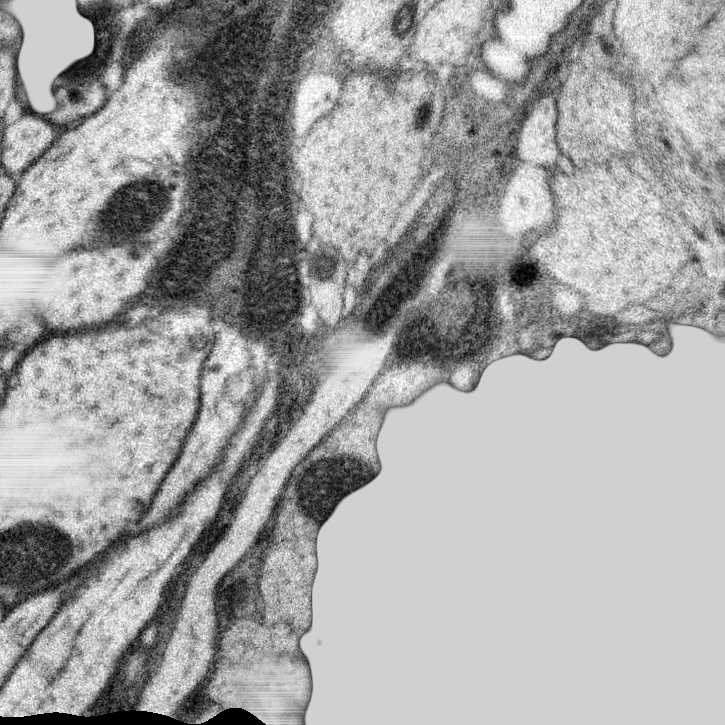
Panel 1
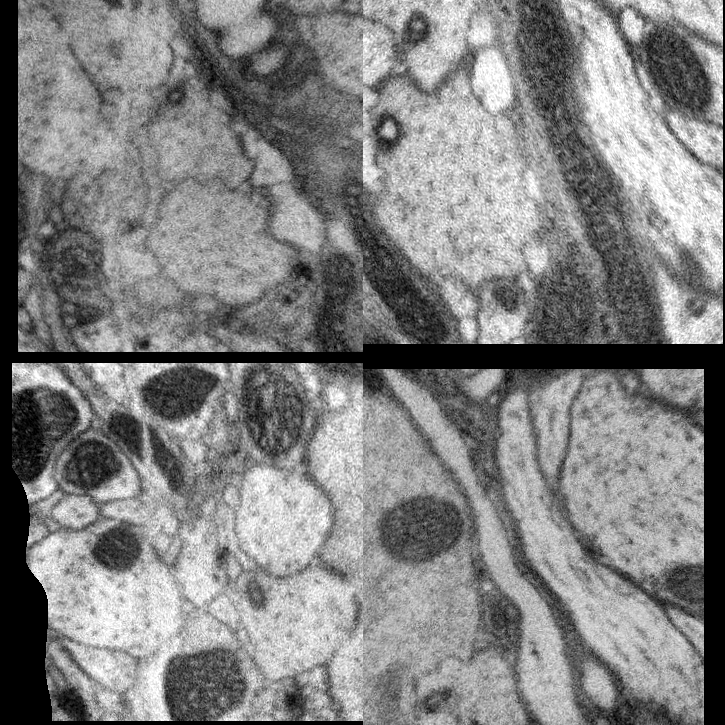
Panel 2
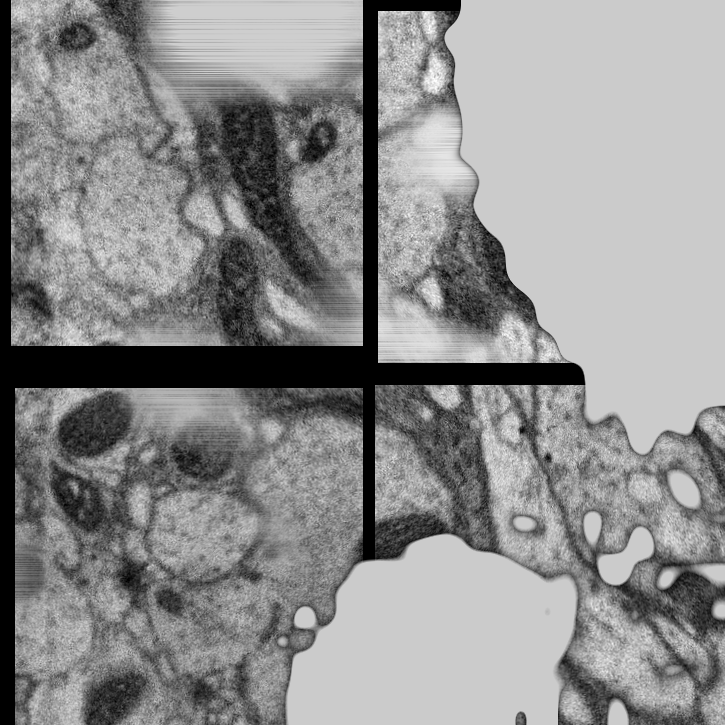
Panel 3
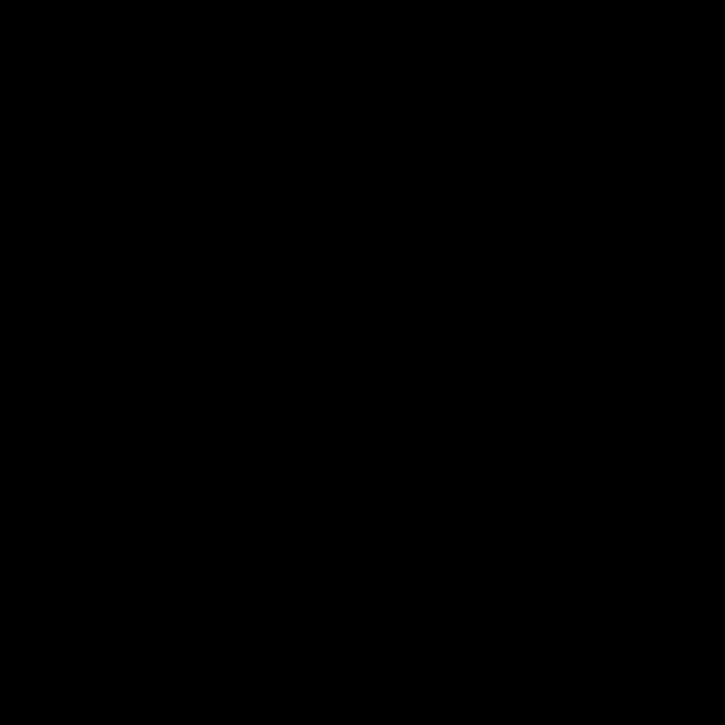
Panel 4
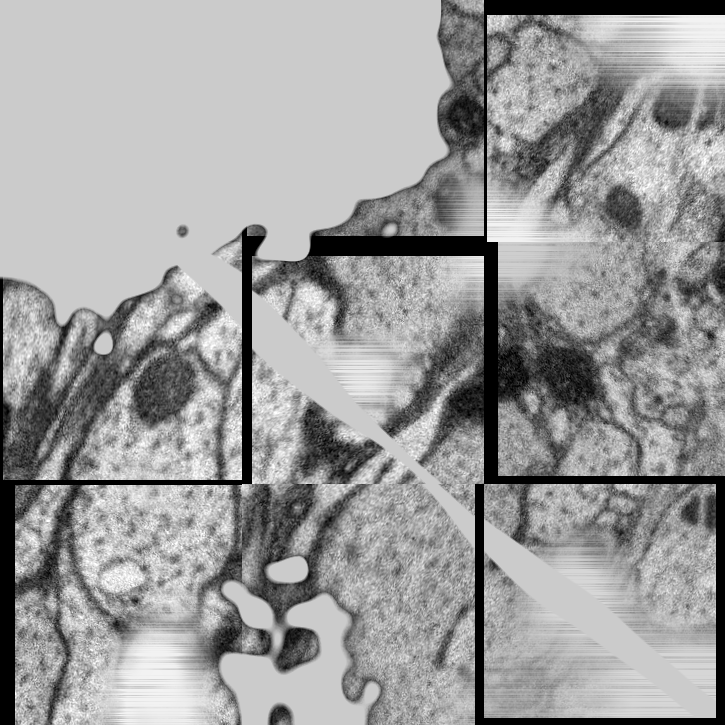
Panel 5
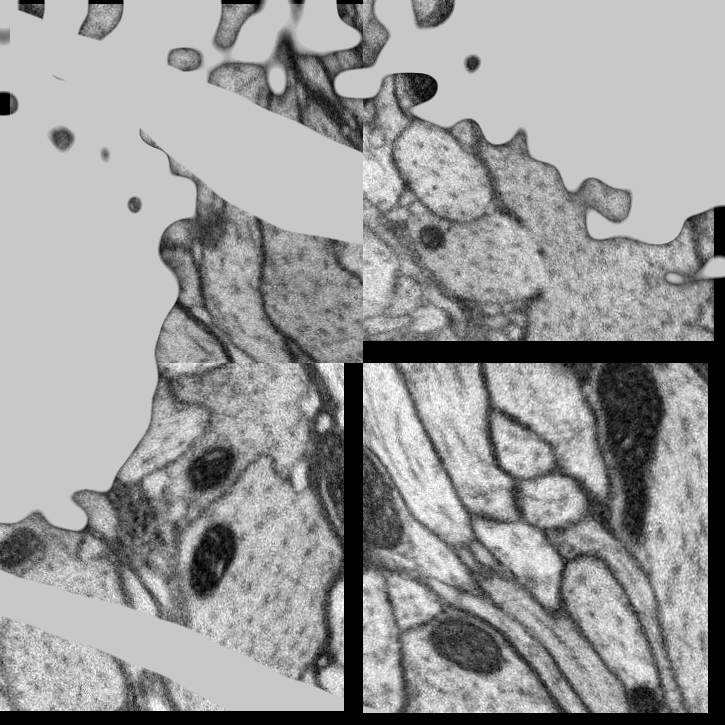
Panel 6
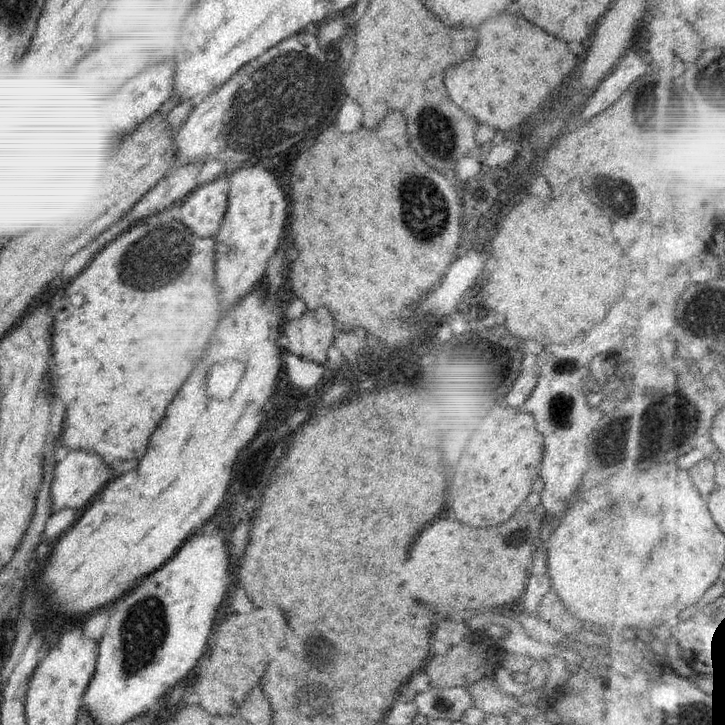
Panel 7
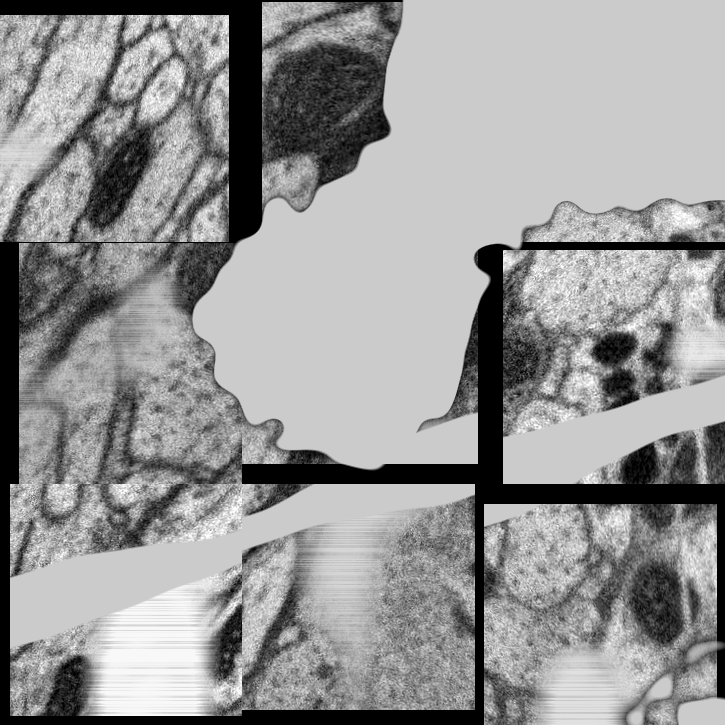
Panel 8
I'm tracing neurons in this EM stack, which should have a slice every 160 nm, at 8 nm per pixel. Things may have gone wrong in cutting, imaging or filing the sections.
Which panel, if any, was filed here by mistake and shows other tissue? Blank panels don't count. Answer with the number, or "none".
none

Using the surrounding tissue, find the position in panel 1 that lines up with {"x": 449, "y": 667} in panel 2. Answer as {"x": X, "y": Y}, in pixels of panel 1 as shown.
{"x": 282, "y": 633}

